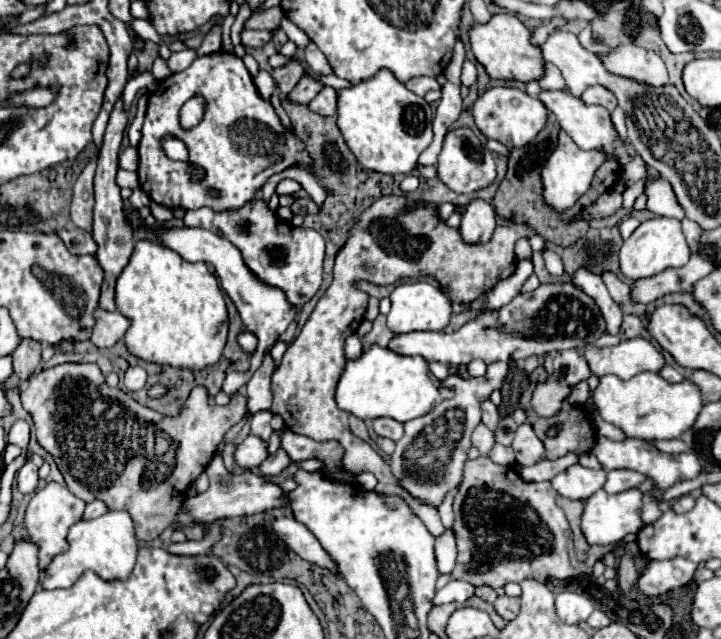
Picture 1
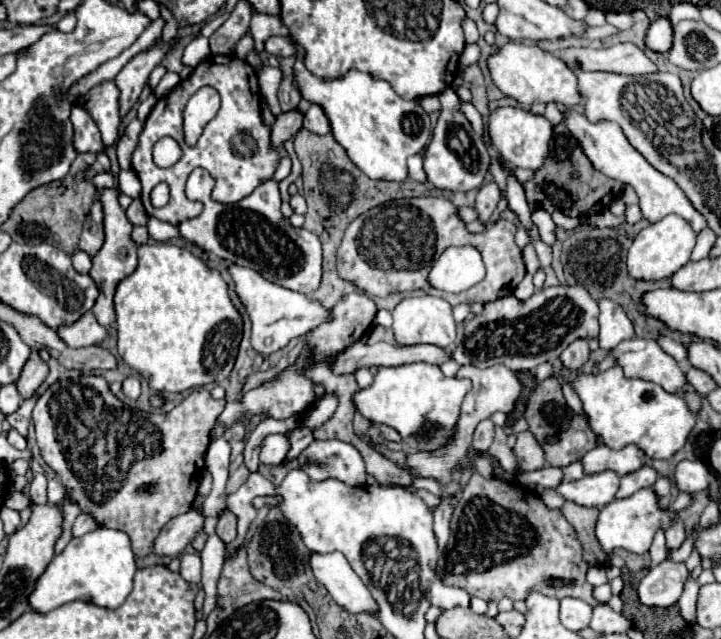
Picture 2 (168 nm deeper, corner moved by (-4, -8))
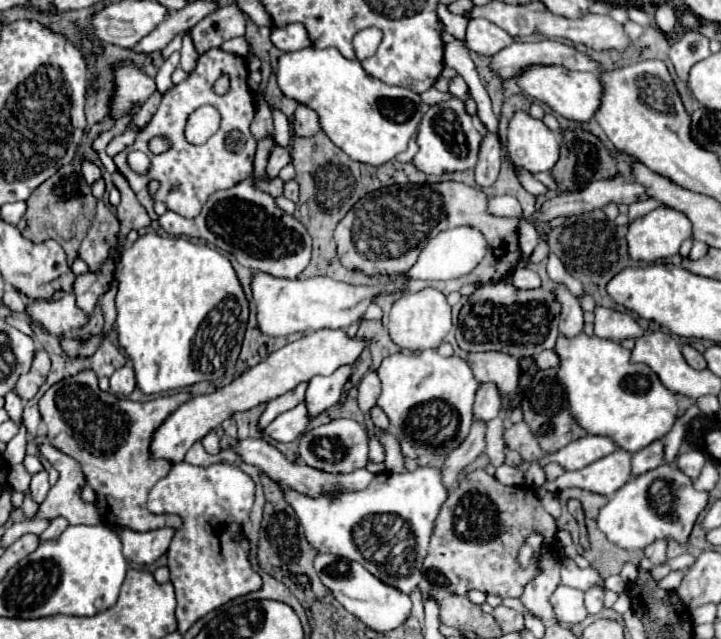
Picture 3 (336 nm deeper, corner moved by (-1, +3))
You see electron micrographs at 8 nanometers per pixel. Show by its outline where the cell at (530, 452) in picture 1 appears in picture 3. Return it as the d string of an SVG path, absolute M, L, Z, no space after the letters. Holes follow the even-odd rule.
M522 421L504 431L504 441L508 449L514 449L520 453L524 461L540 461L546 453L540 449L534 433L530 433L530 427Z

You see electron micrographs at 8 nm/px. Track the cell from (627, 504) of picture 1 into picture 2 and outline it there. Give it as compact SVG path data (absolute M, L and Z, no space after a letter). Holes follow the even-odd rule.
M643 488L629 498L609 502L599 512L597 526L595 526L595 536L597 536L601 548L607 556L613 556L613 552L617 548L623 548L623 550L629 550L629 552L635 552L635 554L643 554L643 552L649 550L657 528L663 526L663 520L665 520L665 514L657 506L655 492L651 488Z

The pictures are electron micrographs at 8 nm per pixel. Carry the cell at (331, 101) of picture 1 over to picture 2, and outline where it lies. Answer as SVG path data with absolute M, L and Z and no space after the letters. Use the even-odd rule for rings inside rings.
M311 104L311 108L305 112L303 128L307 128L309 132L315 132L315 134L327 134L327 132L331 132L329 120L325 116L325 110L319 104Z

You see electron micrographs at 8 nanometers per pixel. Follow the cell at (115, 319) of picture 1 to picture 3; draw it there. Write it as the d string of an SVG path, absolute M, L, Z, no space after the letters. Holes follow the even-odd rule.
M54 293L50 301L30 299L26 313L52 335L68 335L88 321L88 315L78 309L72 293Z

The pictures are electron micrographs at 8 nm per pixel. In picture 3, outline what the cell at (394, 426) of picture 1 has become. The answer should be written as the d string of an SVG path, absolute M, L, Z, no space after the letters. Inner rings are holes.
M374 405L372 409L370 409L370 417L372 417L372 423L378 427L378 429L388 429L388 417L386 417L386 413L382 413L382 409L378 409L378 405Z

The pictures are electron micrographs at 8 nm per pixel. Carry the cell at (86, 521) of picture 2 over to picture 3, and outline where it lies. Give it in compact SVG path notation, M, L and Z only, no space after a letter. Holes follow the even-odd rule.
M56 517L56 519L52 519L52 523L48 525L48 529L40 535L40 543L60 537L60 533L62 533L66 527L68 527L68 521L66 521L64 517Z

